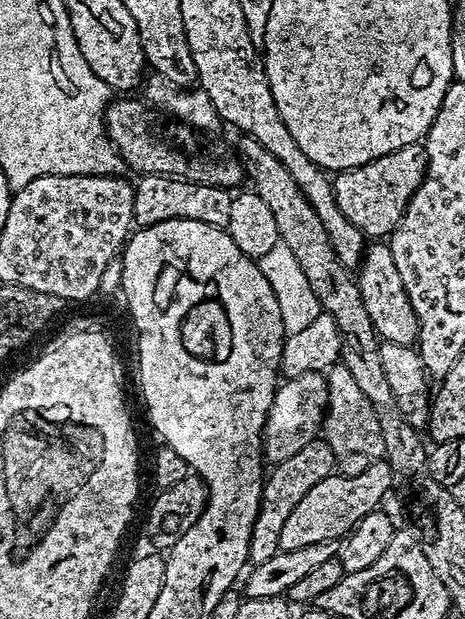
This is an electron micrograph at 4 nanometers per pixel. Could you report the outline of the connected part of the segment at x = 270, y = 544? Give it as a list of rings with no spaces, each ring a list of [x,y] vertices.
[[[317,438],[307,442],[298,454],[291,455],[287,460],[275,465],[269,476],[267,473],[266,479],[263,481],[264,489],[260,495],[258,518],[254,518],[254,530],[250,534],[248,559],[252,564],[266,562],[266,558],[274,558],[274,554],[281,551],[280,535],[286,518],[290,518],[294,506],[298,506],[298,502],[302,502],[302,498],[306,498],[306,493],[313,486],[318,486],[318,482],[322,482],[322,478],[333,475],[337,471],[337,457],[338,453],[331,448],[327,440]]]

